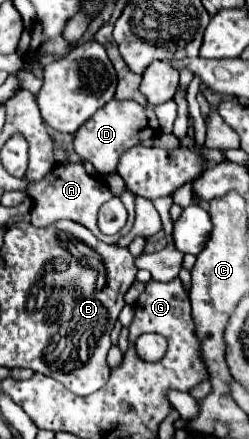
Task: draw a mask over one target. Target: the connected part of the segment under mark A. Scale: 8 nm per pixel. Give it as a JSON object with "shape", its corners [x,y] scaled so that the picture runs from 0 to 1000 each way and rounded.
{"shape":[[[281,367],[241,371],[241,376],[225,371],[225,380],[201,385],[201,390],[185,394],[185,403],[169,403],[161,412],[129,412],[129,417],[120,417],[120,431],[104,431],[104,440],[112,440],[112,449],[120,449],[129,462],[137,462],[129,476],[120,476],[120,508],[129,508],[137,517],[185,517],[185,513],[209,513],[209,508],[241,503],[241,499],[289,499],[289,503],[305,503],[305,508],[353,517],[402,549],[418,549],[418,554],[466,554],[482,540],[498,540],[498,535],[530,522],[530,508],[538,508],[538,444],[530,444],[522,435],[506,435],[506,440],[490,444],[490,462],[498,462],[498,472],[506,472],[506,481],[514,481],[514,508],[506,508],[506,517],[498,517],[482,531],[442,535],[442,540],[418,535],[418,531],[394,522],[394,513],[386,513],[394,476],[402,476],[426,458],[450,453],[450,440],[442,440],[442,431],[426,426],[418,412],[402,412],[394,403],[361,403],[361,399],[337,390],[337,376],[329,376],[329,371],[281,371]]]}

